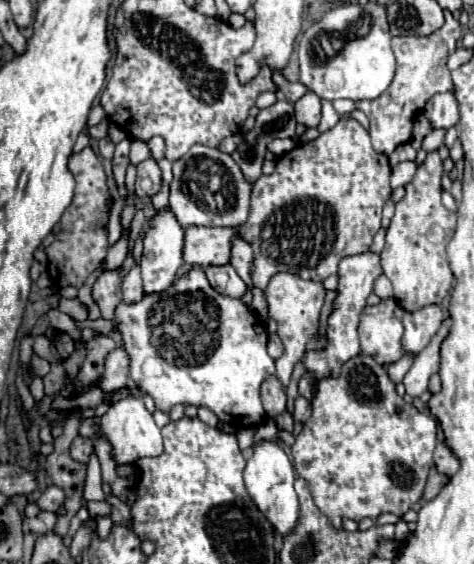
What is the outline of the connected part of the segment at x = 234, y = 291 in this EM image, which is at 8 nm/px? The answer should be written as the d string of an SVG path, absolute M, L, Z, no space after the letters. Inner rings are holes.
M225 264L225 266L207 266L205 274L207 274L209 282L213 282L213 286L217 286L223 294L227 294L231 298L241 298L245 294L245 290L247 290L247 284L237 276L237 272L233 270L231 264ZM215 274L227 274L229 276L227 284L223 284L223 286L215 284L215 278L213 278Z

